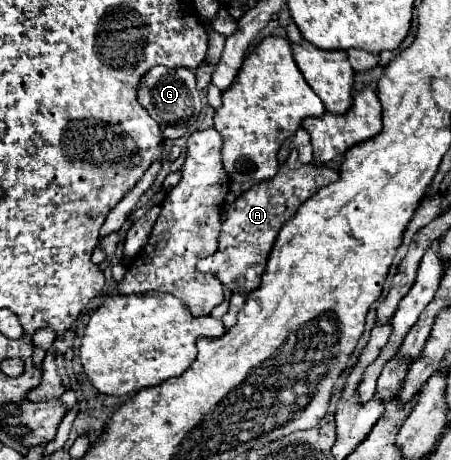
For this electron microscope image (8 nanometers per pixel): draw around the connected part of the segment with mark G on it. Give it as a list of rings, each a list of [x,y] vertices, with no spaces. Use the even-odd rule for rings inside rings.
[[[153,66],[139,84],[139,102],[147,108],[151,118],[161,126],[163,138],[177,140],[189,134],[195,118],[201,110],[199,90],[195,84],[195,72],[191,68],[165,68]]]

